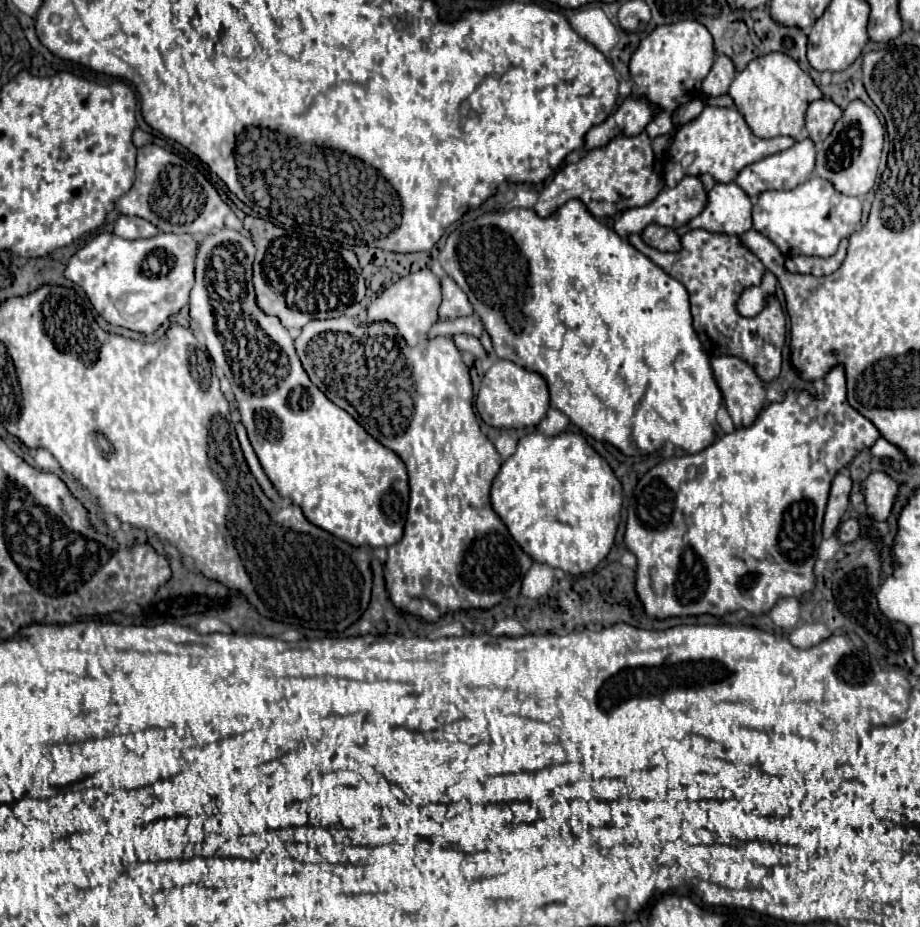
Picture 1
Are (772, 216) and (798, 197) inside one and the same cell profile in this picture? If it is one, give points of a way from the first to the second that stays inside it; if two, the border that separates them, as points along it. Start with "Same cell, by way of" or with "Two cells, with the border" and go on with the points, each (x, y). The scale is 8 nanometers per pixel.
Same cell, by way of (782, 203)

